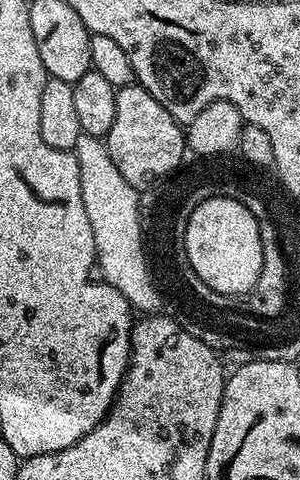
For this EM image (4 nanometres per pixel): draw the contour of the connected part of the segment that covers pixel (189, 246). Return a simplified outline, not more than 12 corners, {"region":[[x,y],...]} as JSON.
{"region":[[204,200],[186,252],[209,288],[243,296],[261,272],[257,218]]}

